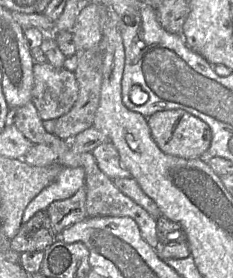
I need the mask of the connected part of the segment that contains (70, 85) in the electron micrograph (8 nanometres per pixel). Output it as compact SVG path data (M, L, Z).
M50 63L33 66L34 85L32 101L44 120L57 120L68 113L79 95L79 85L74 72Z

